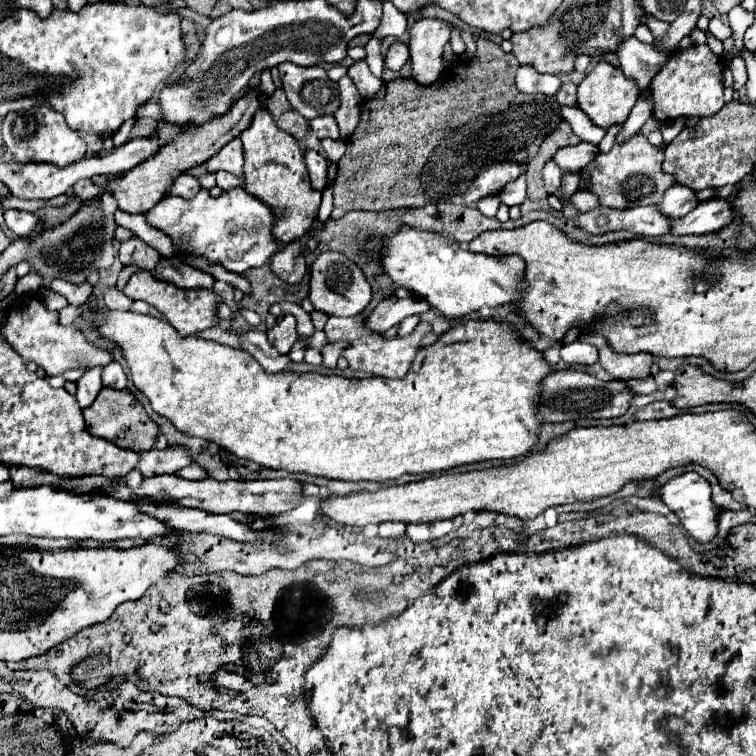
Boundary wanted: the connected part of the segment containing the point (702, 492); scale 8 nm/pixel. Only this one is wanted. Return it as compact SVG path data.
M683 473L679 477L673 477L671 481L667 481L659 489L659 497L681 519L681 525L685 527L685 531L693 539L697 539L699 543L707 543L707 541L711 541L715 537L719 511L711 505L713 503L711 501L711 487L701 475L697 475L697 473Z

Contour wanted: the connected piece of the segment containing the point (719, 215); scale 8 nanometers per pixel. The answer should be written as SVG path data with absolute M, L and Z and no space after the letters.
M709 199L699 203L681 219L671 221L671 235L705 235L733 223L731 203L725 199Z

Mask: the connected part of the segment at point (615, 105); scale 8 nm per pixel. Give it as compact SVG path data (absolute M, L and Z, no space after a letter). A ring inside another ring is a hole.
M597 63L577 91L577 107L591 119L591 123L601 129L625 123L637 99L639 95L635 95L635 83L631 83L631 79L627 79L619 67L613 67L609 63Z

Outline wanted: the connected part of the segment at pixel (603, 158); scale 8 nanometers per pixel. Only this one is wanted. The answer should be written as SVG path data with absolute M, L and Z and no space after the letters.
M635 135L627 143L617 143L609 153L599 153L583 171L585 183L591 183L591 191L599 195L601 205L607 207L635 207L635 205L655 205L663 199L665 191L675 185L671 175L663 173L663 149L653 147L643 135Z

